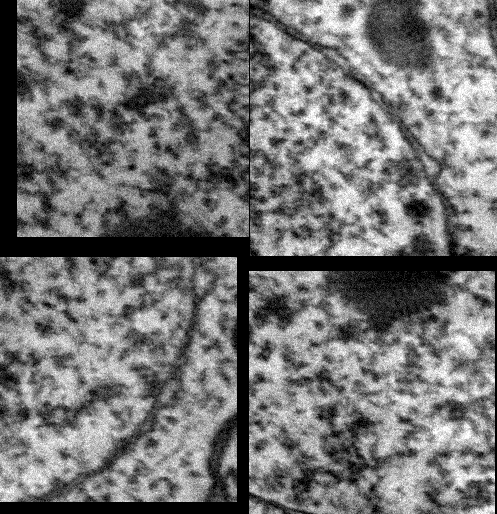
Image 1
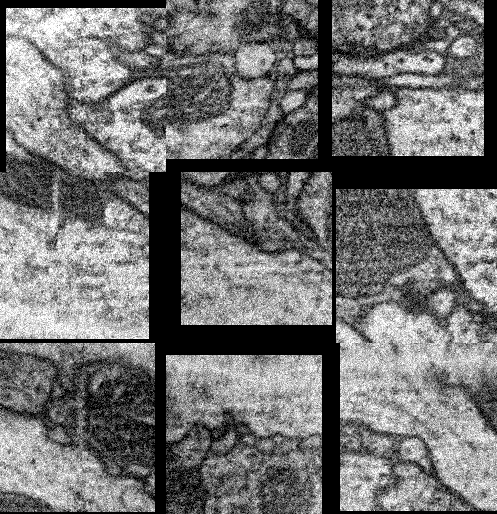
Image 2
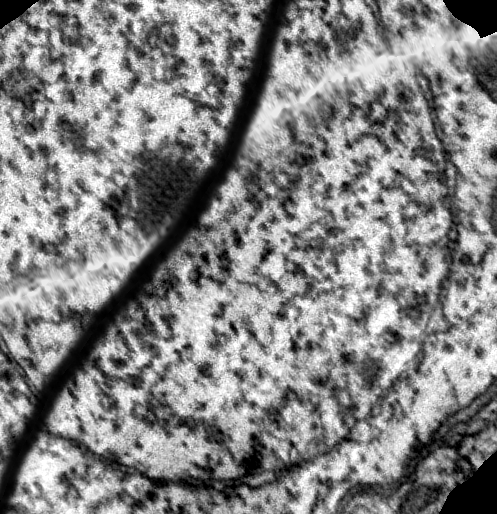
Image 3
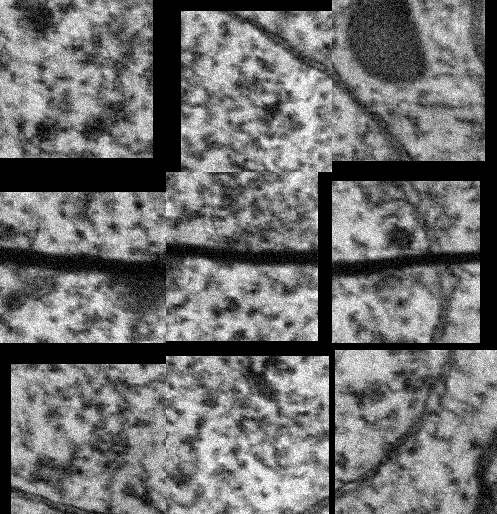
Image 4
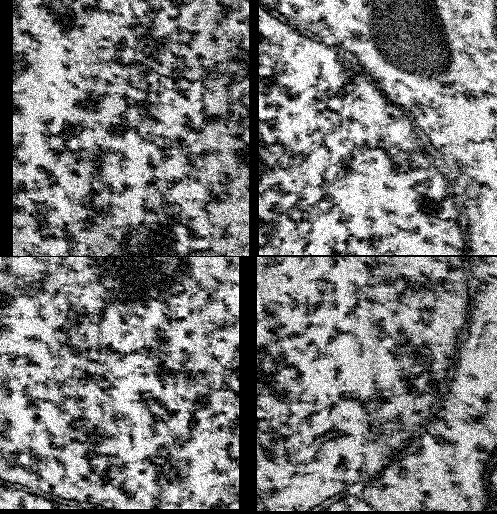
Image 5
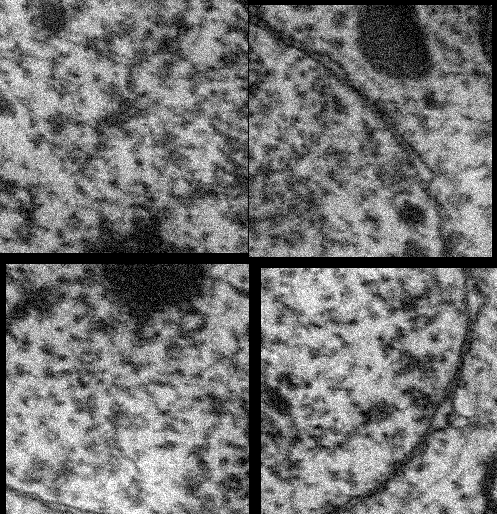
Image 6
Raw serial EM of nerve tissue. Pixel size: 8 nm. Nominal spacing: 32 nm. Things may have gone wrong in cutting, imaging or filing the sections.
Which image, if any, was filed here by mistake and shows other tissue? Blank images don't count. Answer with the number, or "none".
2

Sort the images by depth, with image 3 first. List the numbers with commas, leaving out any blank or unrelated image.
3, 1, 6, 4, 5

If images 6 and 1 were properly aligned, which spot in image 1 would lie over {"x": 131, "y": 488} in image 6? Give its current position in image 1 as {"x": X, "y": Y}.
{"x": 372, "y": 496}

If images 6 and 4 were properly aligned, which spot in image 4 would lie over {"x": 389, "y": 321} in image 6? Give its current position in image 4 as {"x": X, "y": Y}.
{"x": 361, "y": 300}

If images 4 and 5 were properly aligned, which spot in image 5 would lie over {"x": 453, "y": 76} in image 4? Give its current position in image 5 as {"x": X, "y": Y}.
{"x": 476, "y": 68}

